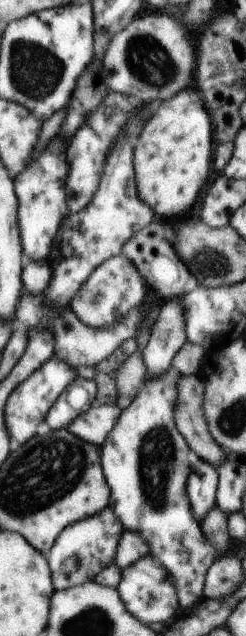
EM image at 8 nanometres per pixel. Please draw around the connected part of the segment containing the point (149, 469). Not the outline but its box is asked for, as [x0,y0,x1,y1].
[100,369,216,610]

